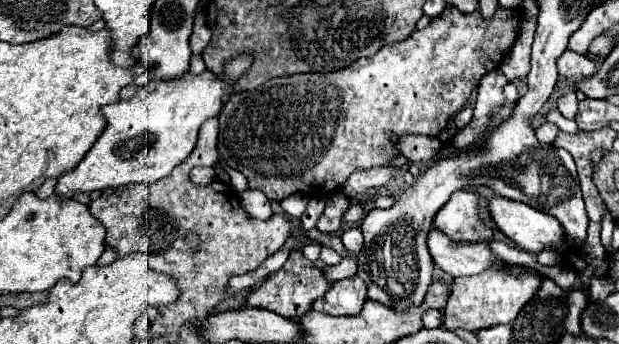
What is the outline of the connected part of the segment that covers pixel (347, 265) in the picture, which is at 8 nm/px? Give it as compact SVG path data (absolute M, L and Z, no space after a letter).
M355 256L343 258L337 266L325 266L323 272L325 272L325 276L329 276L329 280L333 280L333 282L343 280L343 278L349 278L349 276L355 276L355 274L357 274Z

